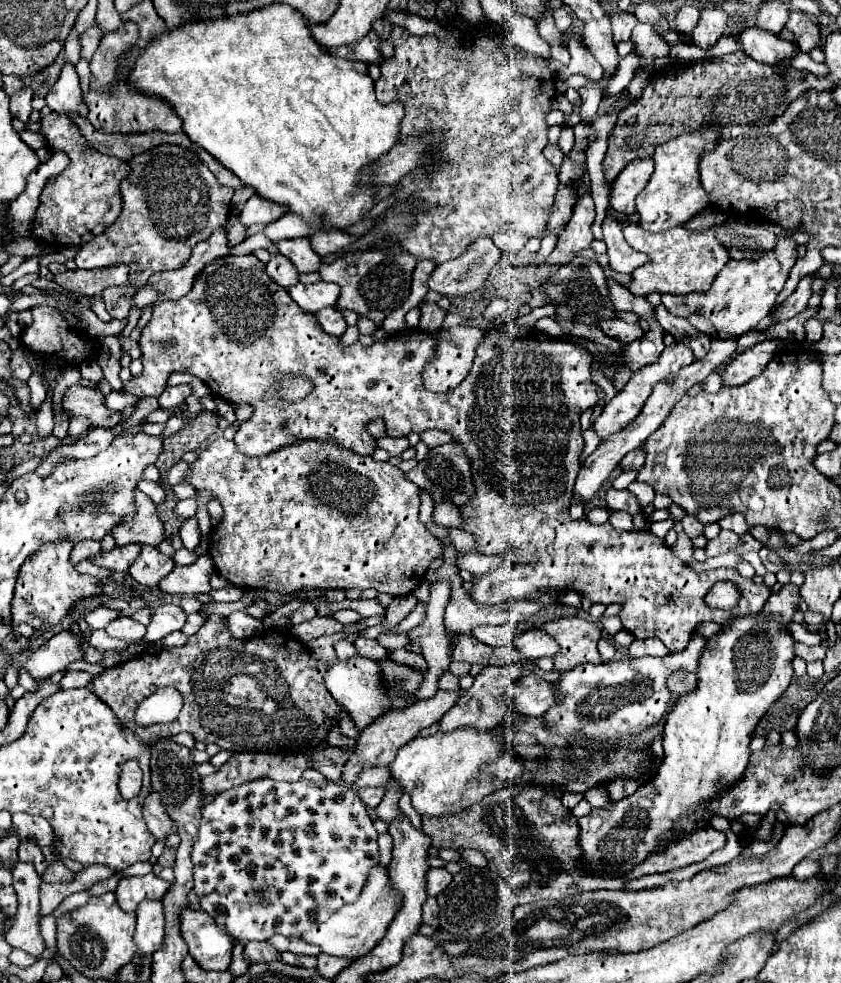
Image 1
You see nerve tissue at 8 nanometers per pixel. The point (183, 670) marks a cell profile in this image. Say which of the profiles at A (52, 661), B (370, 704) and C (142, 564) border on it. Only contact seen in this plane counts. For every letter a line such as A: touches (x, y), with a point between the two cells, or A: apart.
A: apart
B: touches (326, 686)
C: apart

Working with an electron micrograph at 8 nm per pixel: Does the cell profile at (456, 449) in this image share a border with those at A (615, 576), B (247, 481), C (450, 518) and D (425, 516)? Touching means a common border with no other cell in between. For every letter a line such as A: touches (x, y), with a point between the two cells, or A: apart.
A: touches (470, 472)
B: touches (412, 481)
C: touches (449, 502)
D: touches (428, 494)

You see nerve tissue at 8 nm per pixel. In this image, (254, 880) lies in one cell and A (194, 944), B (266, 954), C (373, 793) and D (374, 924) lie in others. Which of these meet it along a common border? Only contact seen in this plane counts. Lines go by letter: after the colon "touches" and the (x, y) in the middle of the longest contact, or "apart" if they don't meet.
A: touches (218, 924)
B: touches (254, 940)
C: touches (363, 802)
D: touches (343, 906)

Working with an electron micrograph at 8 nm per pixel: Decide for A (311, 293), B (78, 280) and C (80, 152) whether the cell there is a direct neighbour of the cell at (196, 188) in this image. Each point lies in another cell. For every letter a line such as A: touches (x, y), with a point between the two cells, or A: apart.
A: apart
B: touches (109, 266)
C: touches (120, 209)

